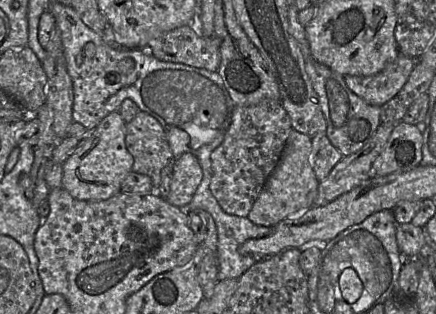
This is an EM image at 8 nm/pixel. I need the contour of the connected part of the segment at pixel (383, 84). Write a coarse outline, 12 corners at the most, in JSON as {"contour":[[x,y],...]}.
{"contour":[[399,53],[371,76],[345,75],[347,87],[382,107],[403,88],[416,59]]}

